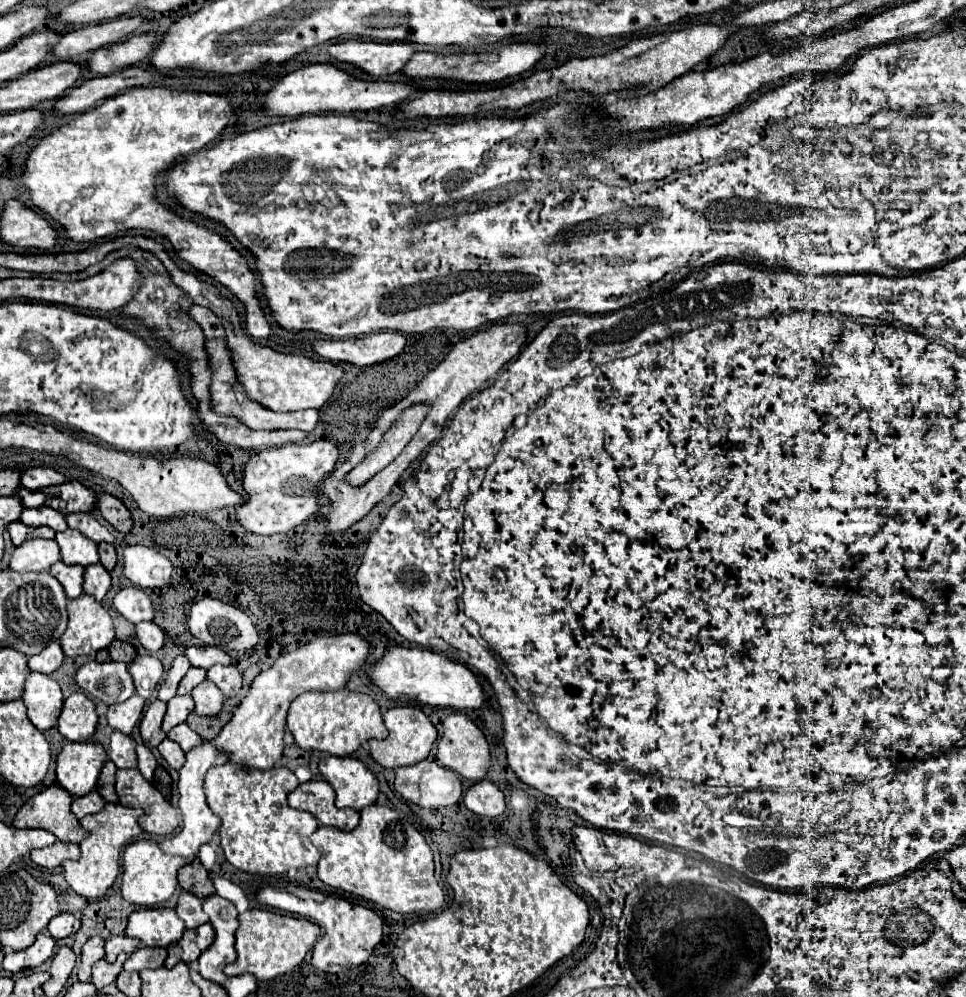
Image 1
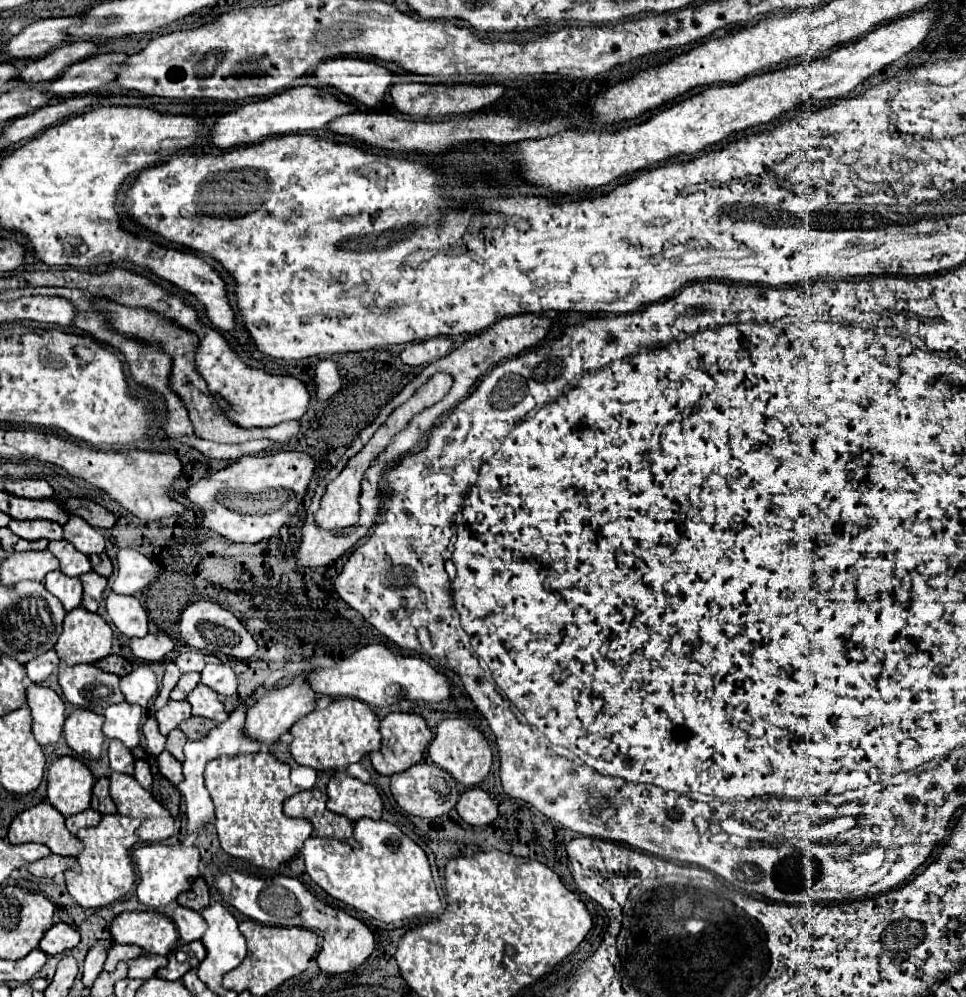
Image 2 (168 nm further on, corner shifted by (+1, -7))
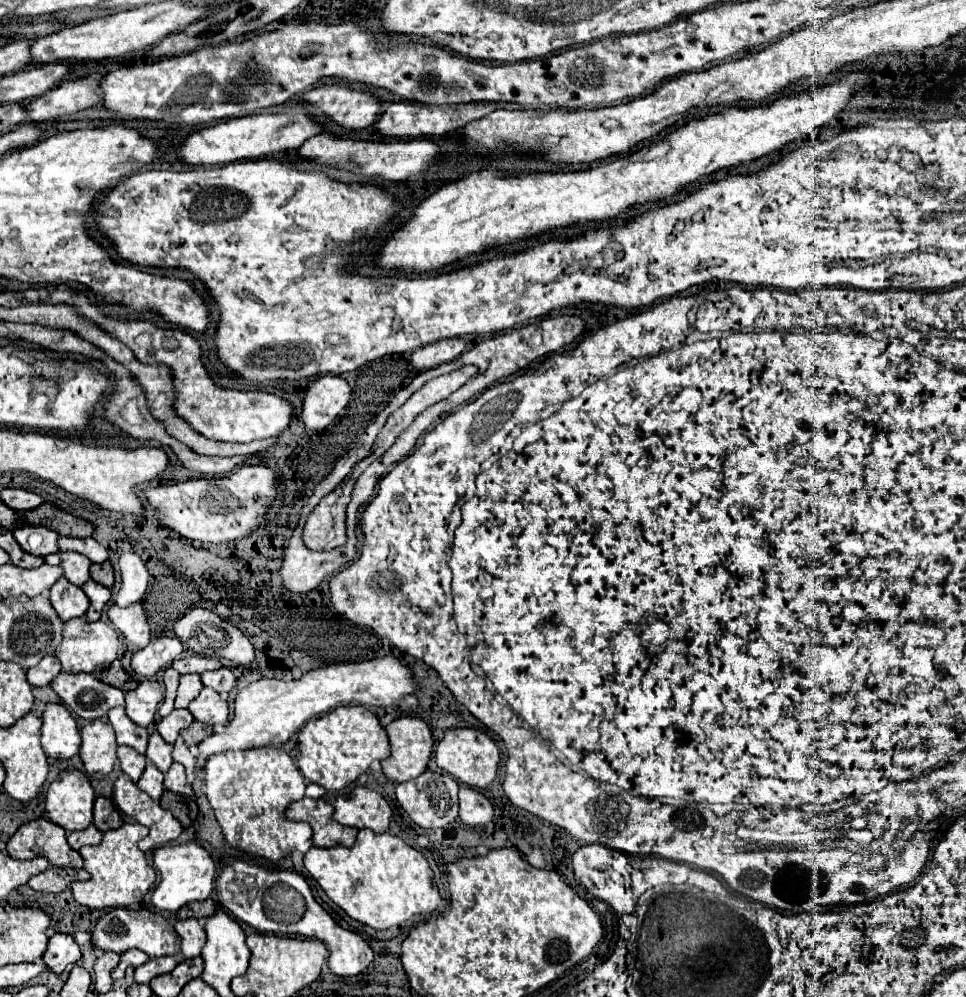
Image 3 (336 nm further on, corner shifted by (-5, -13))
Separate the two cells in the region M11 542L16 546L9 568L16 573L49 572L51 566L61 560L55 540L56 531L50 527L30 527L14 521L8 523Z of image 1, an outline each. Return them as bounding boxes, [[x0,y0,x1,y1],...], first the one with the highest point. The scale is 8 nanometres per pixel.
[[7,520,56,546],[9,538,60,573]]

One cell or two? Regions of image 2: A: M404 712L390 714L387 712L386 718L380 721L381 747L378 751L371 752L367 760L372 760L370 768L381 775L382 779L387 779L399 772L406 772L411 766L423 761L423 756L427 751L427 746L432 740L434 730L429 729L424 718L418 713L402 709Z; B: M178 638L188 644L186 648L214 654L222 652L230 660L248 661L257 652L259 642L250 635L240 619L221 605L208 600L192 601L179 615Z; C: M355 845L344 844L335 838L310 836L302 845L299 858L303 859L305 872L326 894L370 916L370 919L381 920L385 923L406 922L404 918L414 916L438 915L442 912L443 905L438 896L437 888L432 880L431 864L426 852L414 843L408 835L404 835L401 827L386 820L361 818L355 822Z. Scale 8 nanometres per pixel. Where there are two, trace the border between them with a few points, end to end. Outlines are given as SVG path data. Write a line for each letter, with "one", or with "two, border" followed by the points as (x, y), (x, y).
A: one
B: one
C: one

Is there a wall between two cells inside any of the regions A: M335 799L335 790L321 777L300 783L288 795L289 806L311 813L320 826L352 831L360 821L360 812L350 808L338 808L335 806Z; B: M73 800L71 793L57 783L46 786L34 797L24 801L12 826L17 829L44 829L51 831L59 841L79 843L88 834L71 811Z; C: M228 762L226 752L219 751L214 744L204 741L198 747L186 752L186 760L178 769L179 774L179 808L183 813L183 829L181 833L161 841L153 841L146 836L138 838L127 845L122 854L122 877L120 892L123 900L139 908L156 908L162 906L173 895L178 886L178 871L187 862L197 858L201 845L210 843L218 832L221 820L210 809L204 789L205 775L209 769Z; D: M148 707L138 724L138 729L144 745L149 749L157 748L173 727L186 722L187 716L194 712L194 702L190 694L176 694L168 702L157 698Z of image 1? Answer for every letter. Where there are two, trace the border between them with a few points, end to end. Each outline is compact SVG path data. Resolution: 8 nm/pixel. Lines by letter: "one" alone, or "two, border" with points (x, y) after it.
A: one
B: one
C: two, border (157, 846), (169, 854), (182, 856), (188, 861)
D: two, border (167, 702), (160, 727), (166, 733)

